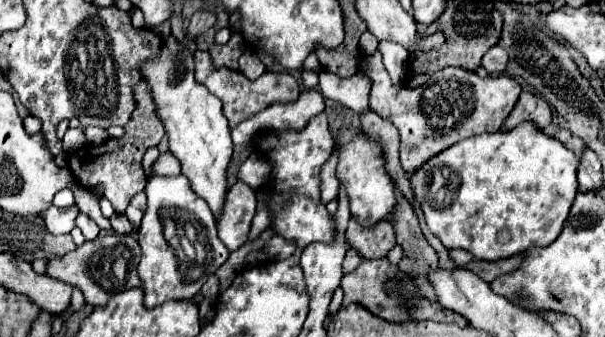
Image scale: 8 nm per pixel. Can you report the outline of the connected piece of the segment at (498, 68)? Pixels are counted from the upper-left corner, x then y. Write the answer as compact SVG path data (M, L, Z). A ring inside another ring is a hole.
M491 47L485 55L483 55L483 59L481 59L481 65L485 67L485 71L487 73L503 73L503 69L505 69L505 65L507 65L507 51L505 49L501 49L501 47Z

